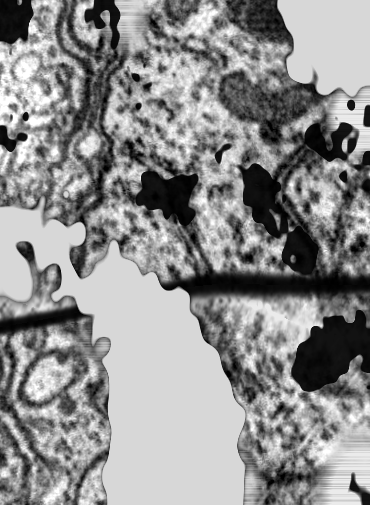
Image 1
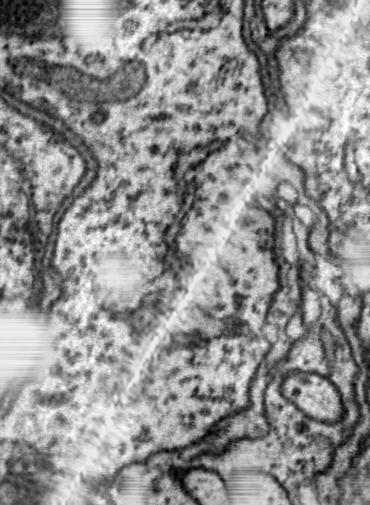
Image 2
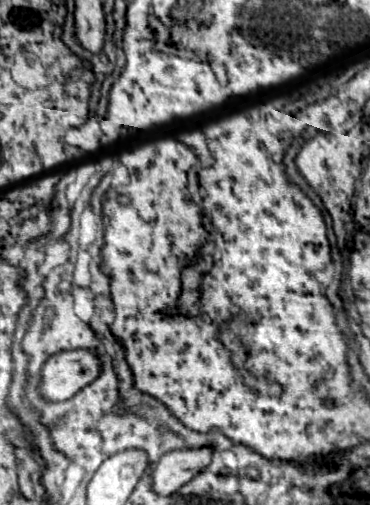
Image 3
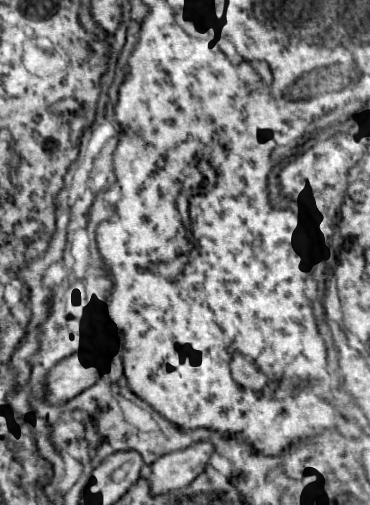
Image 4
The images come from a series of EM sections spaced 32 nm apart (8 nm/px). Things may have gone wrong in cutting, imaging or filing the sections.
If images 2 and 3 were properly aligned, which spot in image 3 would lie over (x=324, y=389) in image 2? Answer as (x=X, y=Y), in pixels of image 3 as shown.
(x=51, y=369)

